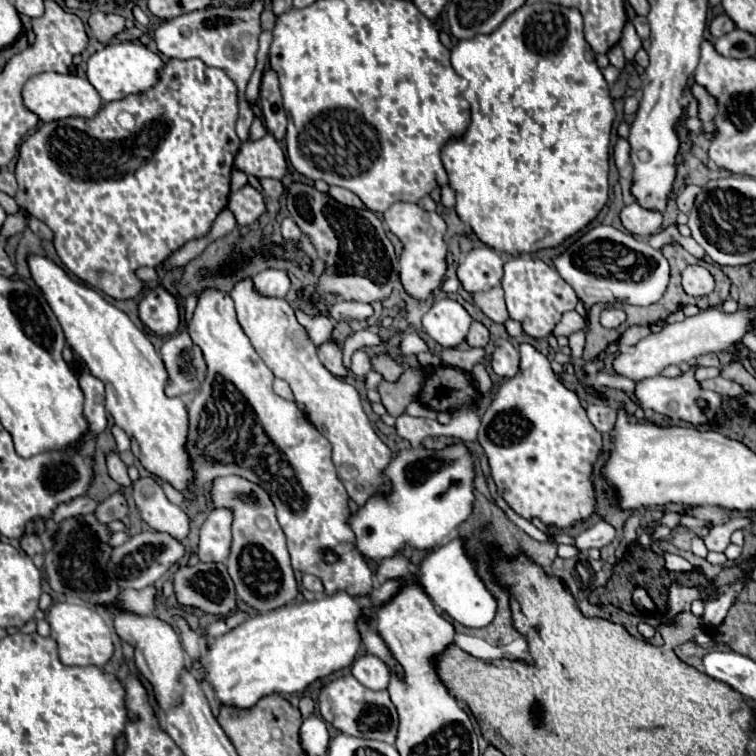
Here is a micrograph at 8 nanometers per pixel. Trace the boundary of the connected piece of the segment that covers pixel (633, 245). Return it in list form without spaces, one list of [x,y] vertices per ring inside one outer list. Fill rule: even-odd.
[[[597,225],[577,239],[555,259],[555,269],[583,299],[587,311],[593,303],[613,303],[613,299],[629,305],[657,303],[669,285],[671,271],[661,249],[653,249],[647,241],[609,225]]]

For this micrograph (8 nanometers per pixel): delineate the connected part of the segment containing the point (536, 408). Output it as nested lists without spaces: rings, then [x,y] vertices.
[[[521,343],[521,369],[515,377],[507,379],[489,409],[481,417],[481,427],[477,433],[477,443],[483,447],[491,477],[497,485],[499,495],[507,505],[523,519],[539,519],[543,525],[553,525],[557,529],[571,529],[577,523],[585,523],[597,509],[597,489],[591,481],[593,465],[603,449],[601,433],[589,423],[585,409],[575,391],[567,389],[553,373],[545,355],[541,355],[529,343]]]

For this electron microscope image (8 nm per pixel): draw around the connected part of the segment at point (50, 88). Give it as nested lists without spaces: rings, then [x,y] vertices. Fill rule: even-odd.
[[[41,73],[23,87],[23,101],[29,111],[33,111],[43,123],[49,121],[59,121],[67,117],[83,117],[83,119],[93,119],[101,109],[103,109],[103,99],[97,95],[95,87],[79,75],[59,75],[59,73]]]

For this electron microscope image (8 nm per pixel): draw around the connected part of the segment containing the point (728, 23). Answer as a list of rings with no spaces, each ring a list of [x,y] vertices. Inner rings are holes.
[[[719,15],[719,17],[715,17],[715,19],[711,21],[711,25],[709,25],[709,31],[711,31],[713,37],[721,37],[721,35],[733,31],[733,29],[735,29],[735,23],[733,23],[727,15]]]

